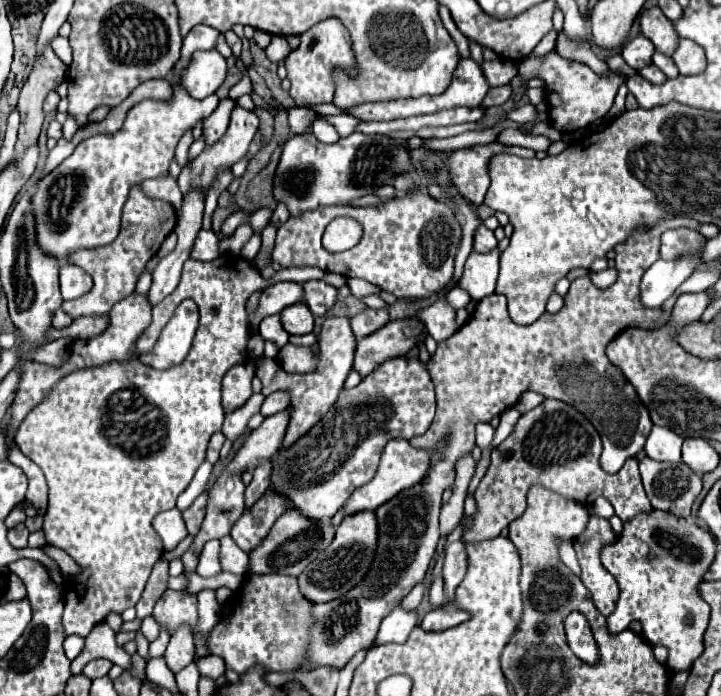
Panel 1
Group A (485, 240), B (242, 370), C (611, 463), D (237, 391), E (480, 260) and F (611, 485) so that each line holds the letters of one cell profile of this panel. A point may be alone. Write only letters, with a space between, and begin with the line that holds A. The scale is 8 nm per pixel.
A
B D
C
E
F

